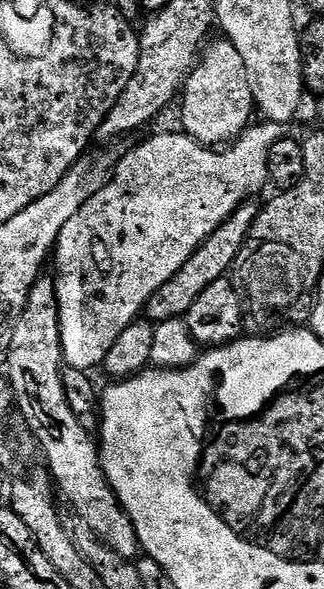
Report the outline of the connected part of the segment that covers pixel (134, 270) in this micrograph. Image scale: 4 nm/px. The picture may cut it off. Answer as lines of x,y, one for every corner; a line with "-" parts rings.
263,121
261,125
262,130
247,129
245,135
229,148
218,149
201,146
197,140
185,132
158,134
155,138
150,138
147,142
140,143
135,150
130,150
127,154
123,153
119,157
118,165
115,166
114,173
110,181
106,183
106,187
100,192
96,192
96,196
92,196
92,200
88,200
88,204
84,204
80,208
80,212
76,212
76,216
72,216
72,220
68,220
68,224
64,224
64,228
58,237
58,245
54,247
52,266
54,262
55,268
58,269
58,274
53,275
53,280
56,296
58,297
60,340
62,341
62,356
65,365
80,368
87,372
93,371
93,366
101,367
105,363
112,344
116,344
116,336
120,336
120,332
124,332
124,328
128,328
128,324
136,321
139,315
145,311
146,301
161,286
168,284
168,280
172,280
172,276
176,276
176,272
180,272
180,268
184,268
184,264
188,264
190,257
206,243
208,236
212,236
212,232
216,232
237,212
238,207
251,197
250,193
253,190
260,189
264,184
267,185
270,177
268,172
268,152
280,139
287,137
288,130
280,122

